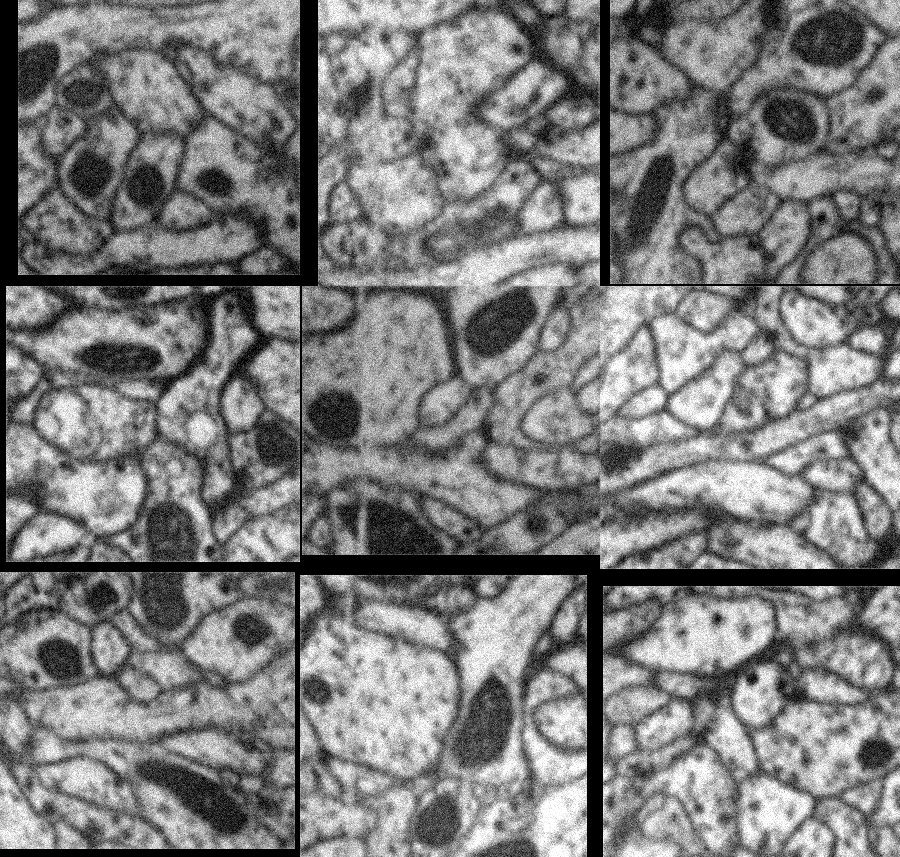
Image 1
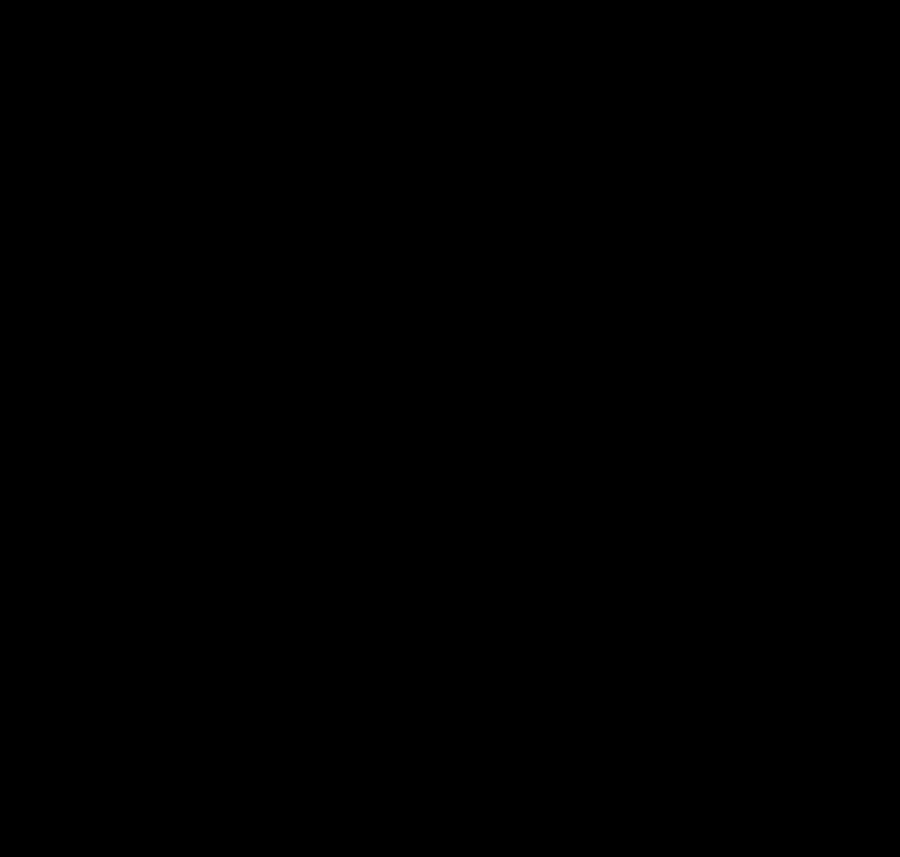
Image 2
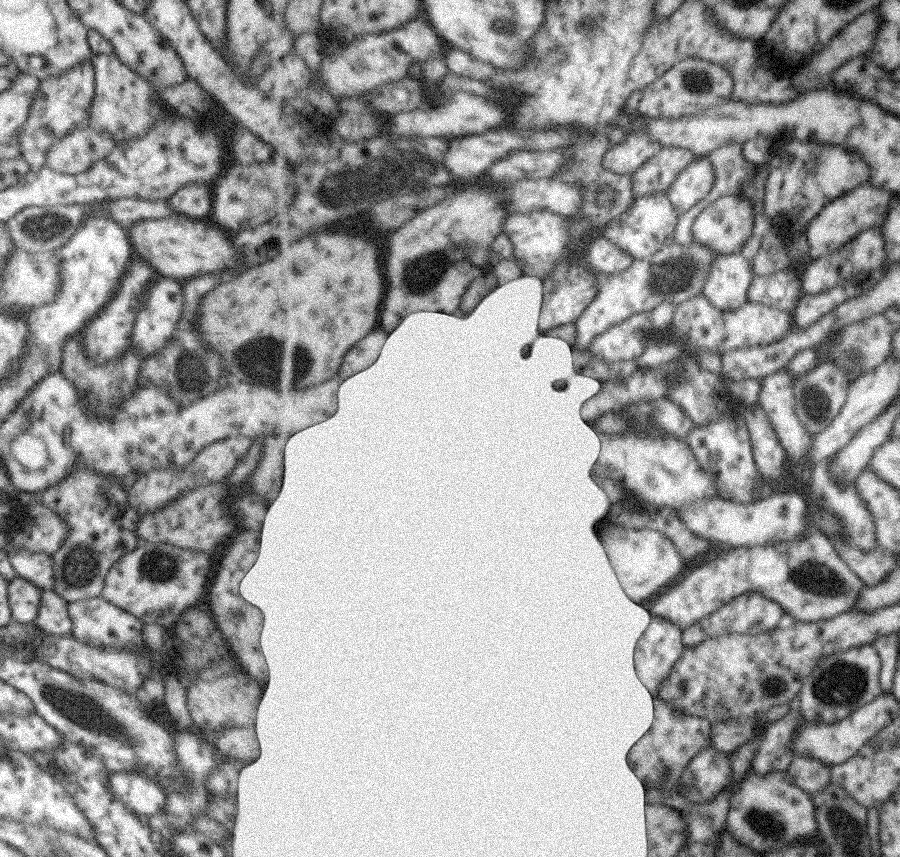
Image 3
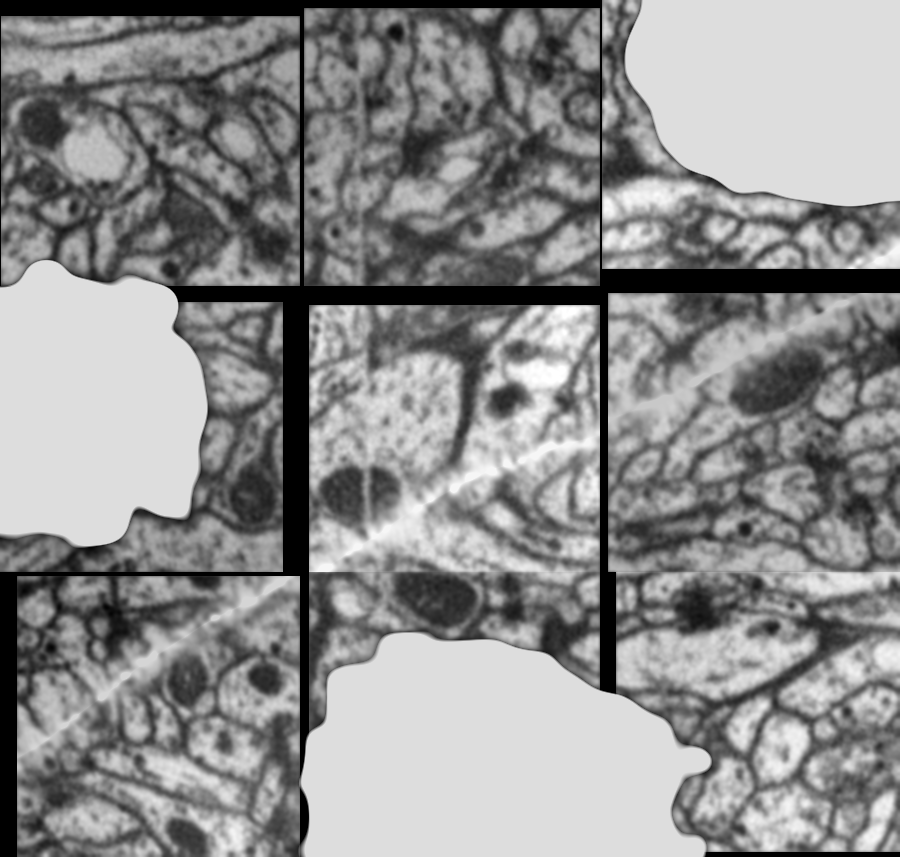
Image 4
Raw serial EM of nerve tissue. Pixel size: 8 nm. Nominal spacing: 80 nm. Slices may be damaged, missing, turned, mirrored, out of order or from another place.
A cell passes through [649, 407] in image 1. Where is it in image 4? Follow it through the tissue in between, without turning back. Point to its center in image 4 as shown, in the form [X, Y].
[645, 465]

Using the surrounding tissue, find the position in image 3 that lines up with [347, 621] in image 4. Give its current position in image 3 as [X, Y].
[240, 523]

